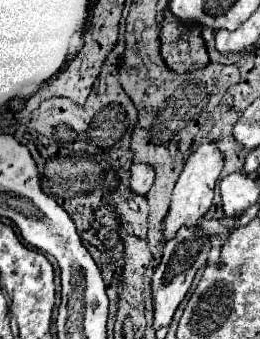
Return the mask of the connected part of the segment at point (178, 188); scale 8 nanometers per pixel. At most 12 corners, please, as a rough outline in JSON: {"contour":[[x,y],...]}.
{"contour":[[203,143],[187,157],[161,223],[165,241],[211,207],[223,155]]}

